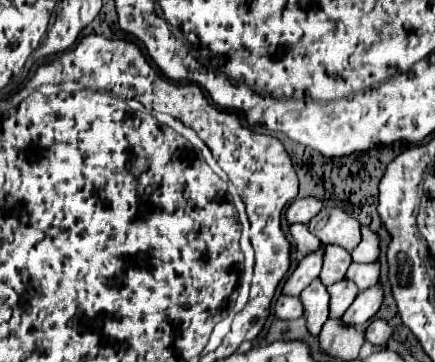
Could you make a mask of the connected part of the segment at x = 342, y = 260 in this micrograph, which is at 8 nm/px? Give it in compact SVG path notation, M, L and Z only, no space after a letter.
M327 245L325 247L325 261L323 261L323 269L319 279L323 281L323 285L333 285L337 281L341 281L345 277L347 267L351 265L351 253L337 247L337 245Z

